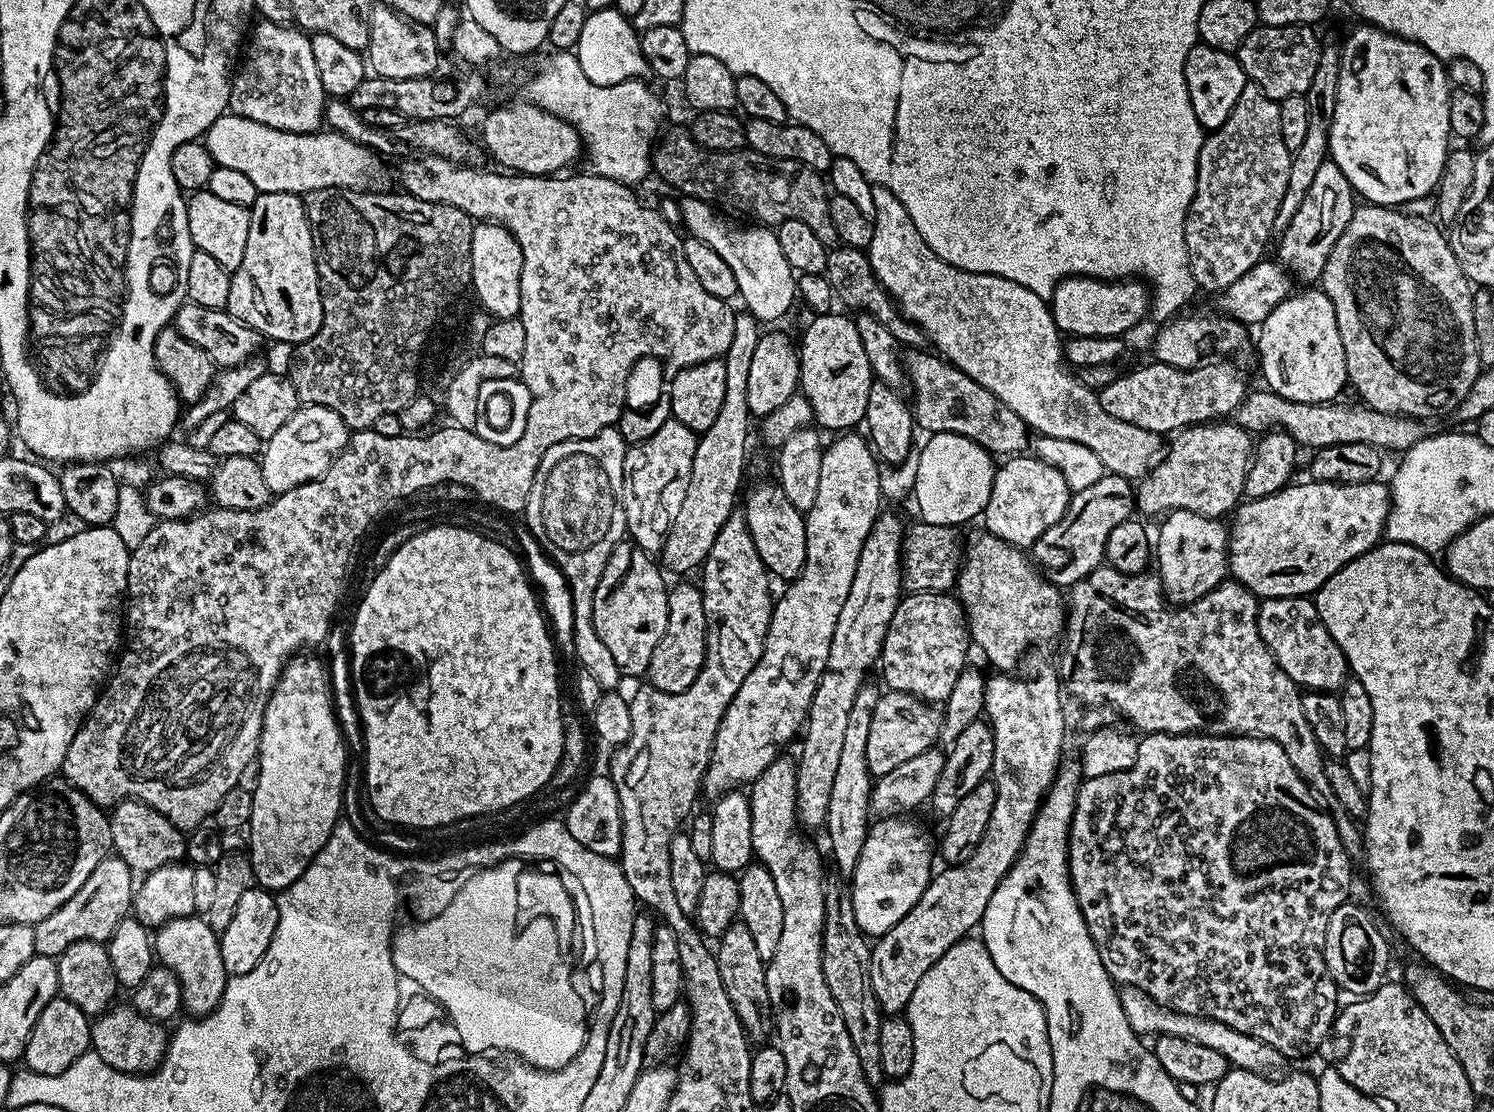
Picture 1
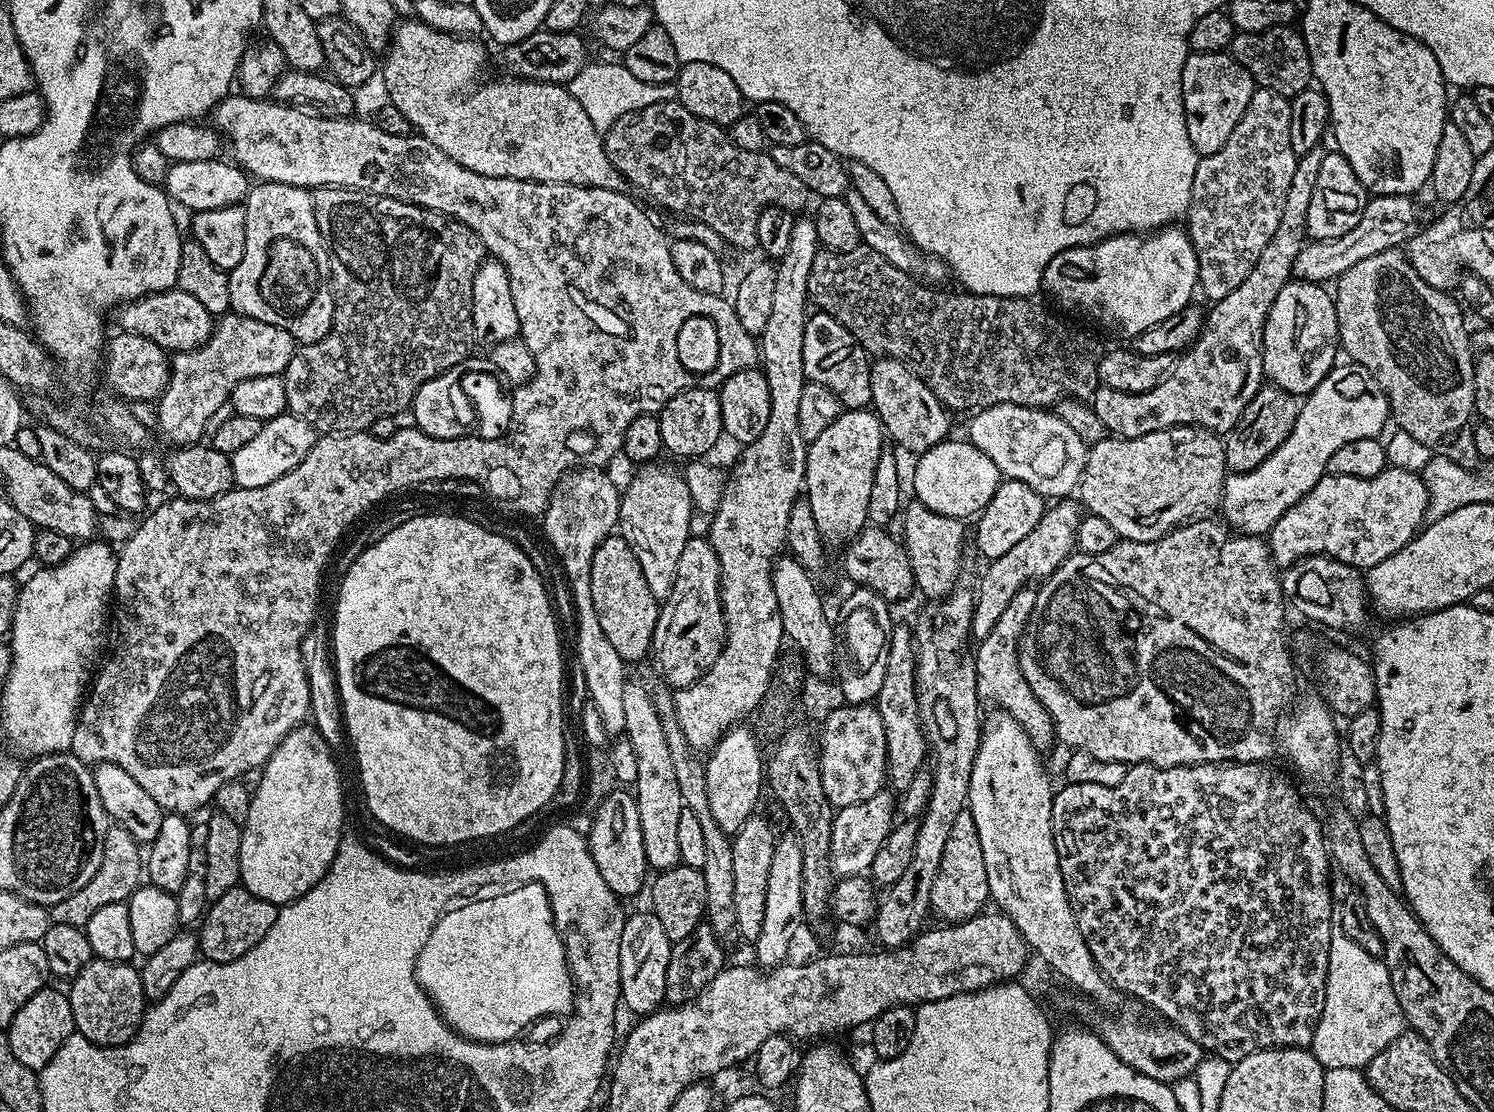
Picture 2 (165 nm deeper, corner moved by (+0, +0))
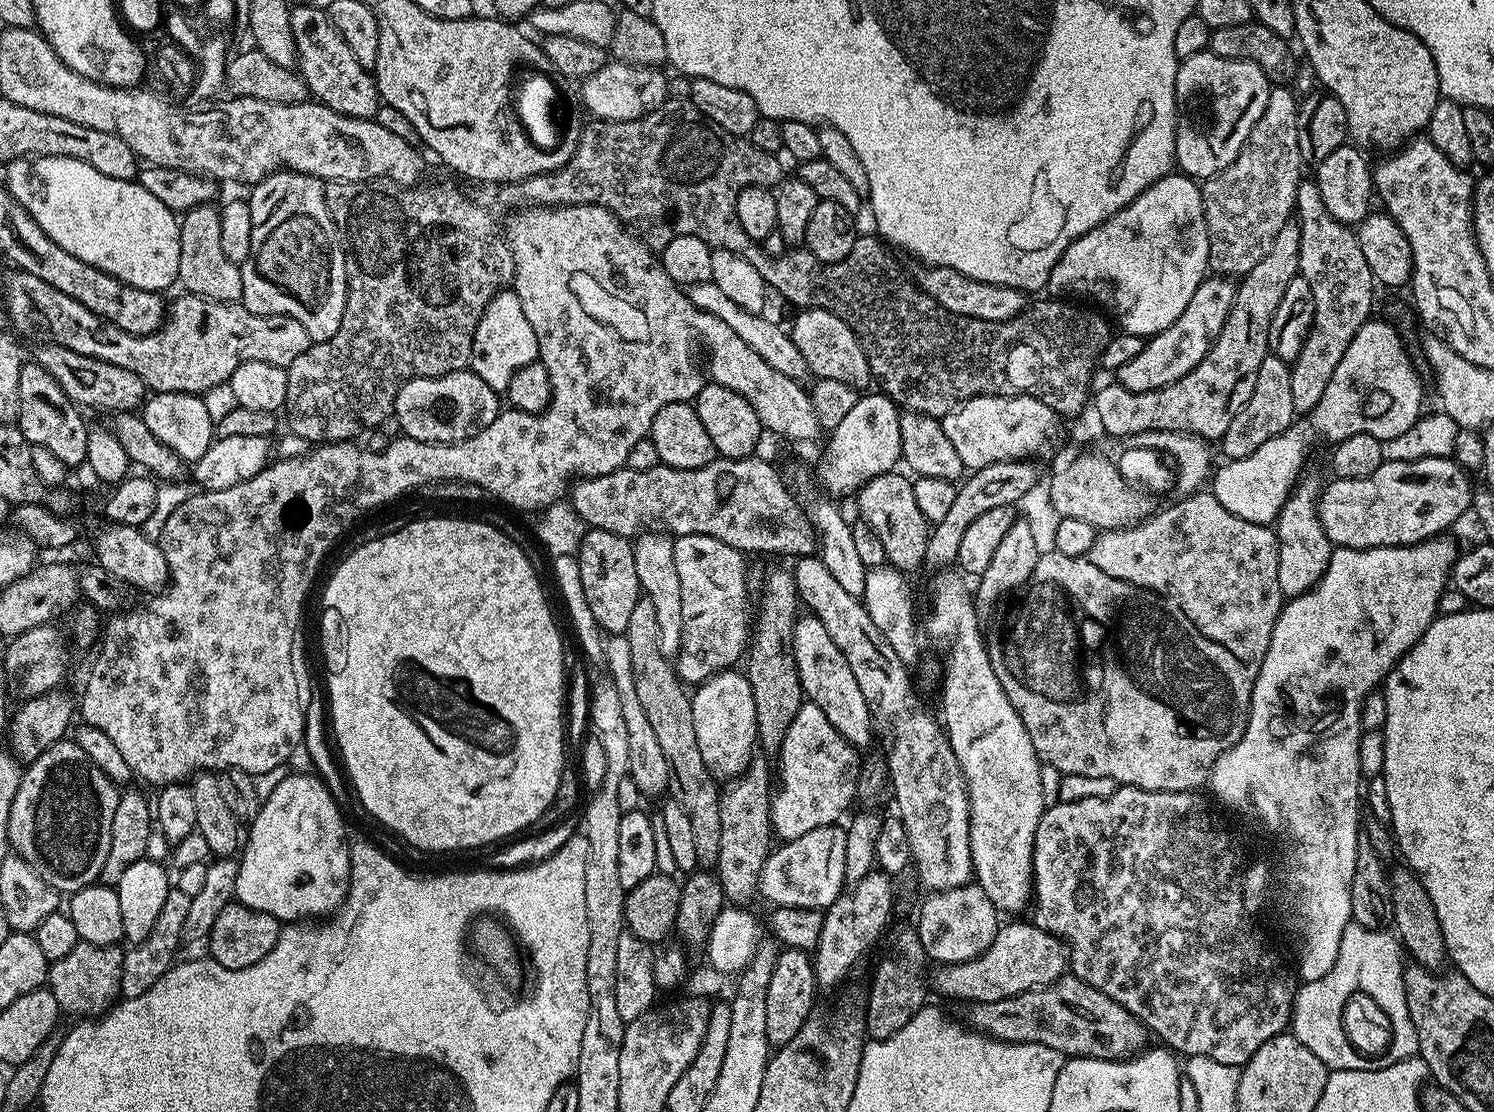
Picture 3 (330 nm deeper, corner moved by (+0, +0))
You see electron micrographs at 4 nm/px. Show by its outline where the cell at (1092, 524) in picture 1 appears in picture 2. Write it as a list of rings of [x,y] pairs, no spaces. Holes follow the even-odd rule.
[[[1068,498],[1061,499],[1059,502],[1047,509],[1044,517],[1030,530],[1030,534],[1018,546],[1006,550],[997,560],[987,561],[984,573],[980,576],[980,585],[974,588],[974,607],[972,610],[972,631],[971,635],[977,641],[986,638],[990,630],[994,630],[994,622],[998,622],[1002,610],[1010,602],[1010,598],[1025,586],[1033,582],[1043,582],[1047,580],[1062,562],[1073,555],[1076,545],[1076,531],[1079,528],[1082,517],[1082,508],[1079,503],[1073,502]]]

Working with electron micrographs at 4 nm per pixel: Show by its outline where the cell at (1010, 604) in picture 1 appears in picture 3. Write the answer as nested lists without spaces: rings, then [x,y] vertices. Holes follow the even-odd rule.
[[[893,470],[866,482],[854,496],[854,501],[860,507],[859,519],[869,524],[878,542],[882,542],[887,563],[905,574],[912,574],[916,567],[924,564],[930,531],[929,520],[922,514],[922,510],[918,510],[918,502],[914,502],[912,486],[911,479],[907,480],[900,470]]]

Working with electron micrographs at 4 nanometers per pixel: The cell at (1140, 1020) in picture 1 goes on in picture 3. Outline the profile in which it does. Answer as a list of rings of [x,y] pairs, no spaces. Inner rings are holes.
[[[940,570],[933,576],[936,577],[932,580],[932,609],[928,612],[928,632],[940,643],[941,650],[945,652],[945,656],[942,656],[942,682],[944,680],[944,689],[940,692],[940,708],[944,711],[942,727],[948,733],[948,741],[958,758],[964,780],[968,784],[968,801],[970,802],[970,854],[972,855],[974,880],[975,883],[980,885],[982,890],[986,890],[986,898],[990,898],[990,902],[994,902],[997,913],[1020,912],[1023,908],[1025,911],[1034,896],[1034,889],[1032,887],[1032,847],[1034,846],[1034,834],[1038,830],[1038,822],[1042,818],[1046,807],[1044,795],[1042,794],[1042,778],[1040,777],[1042,761],[1034,750],[1034,742],[1030,742],[1030,734],[1026,734],[1026,726],[1022,726],[1022,718],[1018,718],[1018,710],[1014,710],[1014,706],[1010,706],[1010,698],[1006,698],[1006,690],[1002,690],[1002,682],[998,682],[998,674],[994,674],[994,666],[990,666],[986,636],[982,631],[981,617],[976,614],[976,601],[973,593],[970,591],[969,581],[956,570]]]

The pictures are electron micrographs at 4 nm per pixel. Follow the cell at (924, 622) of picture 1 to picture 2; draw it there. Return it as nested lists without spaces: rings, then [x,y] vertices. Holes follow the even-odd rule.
[[[899,626],[891,629],[888,637],[888,661],[886,678],[882,690],[878,690],[874,706],[882,714],[882,726],[886,730],[886,750],[888,751],[888,773],[893,793],[903,794],[910,786],[914,774],[925,767],[927,741],[924,739],[924,725],[920,723],[920,705],[916,695],[916,666],[911,631]]]

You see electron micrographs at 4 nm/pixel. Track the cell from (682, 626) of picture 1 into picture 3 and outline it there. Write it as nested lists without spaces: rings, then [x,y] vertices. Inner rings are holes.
[[[690,534],[689,536],[678,536],[672,541],[674,550],[674,566],[678,566],[678,586],[682,586],[682,646],[680,655],[674,661],[676,675],[688,686],[699,686],[716,672],[731,669],[733,666],[745,659],[750,647],[750,621],[753,619],[753,609],[748,609],[748,568],[744,565],[745,553],[739,552],[734,546],[726,546],[726,542],[718,542],[718,538],[710,538],[706,534]]]

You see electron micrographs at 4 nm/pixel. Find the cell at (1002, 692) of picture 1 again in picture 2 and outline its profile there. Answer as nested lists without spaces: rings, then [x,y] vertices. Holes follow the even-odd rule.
[[[1025,586],[1018,590],[1010,598],[1006,610],[1002,610],[998,622],[994,622],[994,630],[990,630],[990,634],[986,634],[986,638],[982,638],[975,645],[974,655],[976,657],[976,681],[981,701],[988,703],[989,700],[992,706],[1011,714],[1018,722],[1018,726],[1026,730],[1030,742],[1037,750],[1045,750],[1044,748],[1054,744],[1056,731],[1050,714],[1046,714],[1042,702],[1034,698],[1034,692],[1030,690],[1030,686],[1026,686],[1026,680],[1022,678],[1016,649],[1016,645],[1020,643],[1020,635],[1024,633],[1024,627],[1030,618],[1030,610],[1034,610],[1035,601],[1035,587]]]

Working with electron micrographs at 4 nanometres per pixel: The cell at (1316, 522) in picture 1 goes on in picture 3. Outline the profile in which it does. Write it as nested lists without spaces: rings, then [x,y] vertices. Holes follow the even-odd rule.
[[[1449,457],[1385,460],[1366,478],[1329,479],[1329,484],[1325,483],[1320,493],[1316,515],[1320,517],[1328,540],[1338,548],[1397,548],[1403,544],[1418,544],[1421,540],[1447,533],[1448,527],[1472,508],[1474,487],[1468,479],[1469,473]]]

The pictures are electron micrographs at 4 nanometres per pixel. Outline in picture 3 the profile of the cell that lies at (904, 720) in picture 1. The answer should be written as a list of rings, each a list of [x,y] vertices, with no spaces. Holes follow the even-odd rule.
[[[810,702],[801,704],[798,714],[794,714],[794,722],[790,722],[790,730],[786,730],[786,738],[780,743],[778,759],[780,772],[778,768],[778,787],[772,794],[772,831],[781,841],[801,838],[815,827],[835,825],[840,820],[839,816],[857,799],[856,779],[861,757],[857,749],[846,742],[834,726],[830,726],[830,718],[826,718],[818,706]]]

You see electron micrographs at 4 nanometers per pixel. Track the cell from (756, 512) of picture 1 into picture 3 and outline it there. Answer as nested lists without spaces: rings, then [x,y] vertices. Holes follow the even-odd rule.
[[[804,614],[796,621],[794,662],[798,666],[798,678],[805,697],[811,704],[818,706],[818,710],[822,710],[826,718],[830,718],[830,726],[834,726],[834,730],[838,730],[838,734],[842,734],[842,738],[846,738],[846,742],[850,742],[853,748],[871,749],[872,728],[874,729],[872,712],[866,698],[862,698],[862,690],[858,690],[858,682],[854,679],[854,673],[850,671],[842,650],[834,646],[834,638],[830,638],[826,626],[822,626],[822,622],[818,622],[814,615]]]

